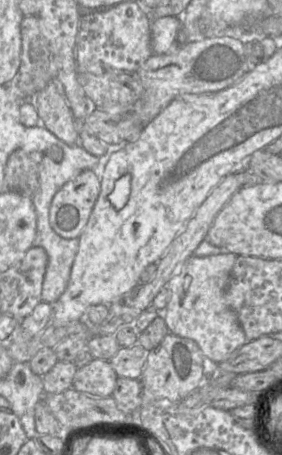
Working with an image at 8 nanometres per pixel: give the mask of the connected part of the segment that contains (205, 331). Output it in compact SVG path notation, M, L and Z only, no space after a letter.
M232 253L191 256L165 286L170 290L170 300L166 308L157 310L158 317L164 317L169 332L196 342L209 364L219 364L227 360L234 351L247 343L236 313L226 303L225 291L236 258Z

